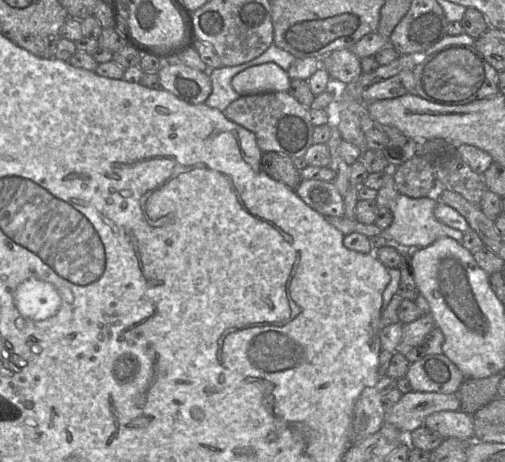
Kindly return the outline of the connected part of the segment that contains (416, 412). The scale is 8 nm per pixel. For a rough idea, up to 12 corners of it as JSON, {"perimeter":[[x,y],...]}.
{"perimeter":[[413,390],[386,410],[385,421],[407,436],[427,416],[460,409],[457,393]]}

